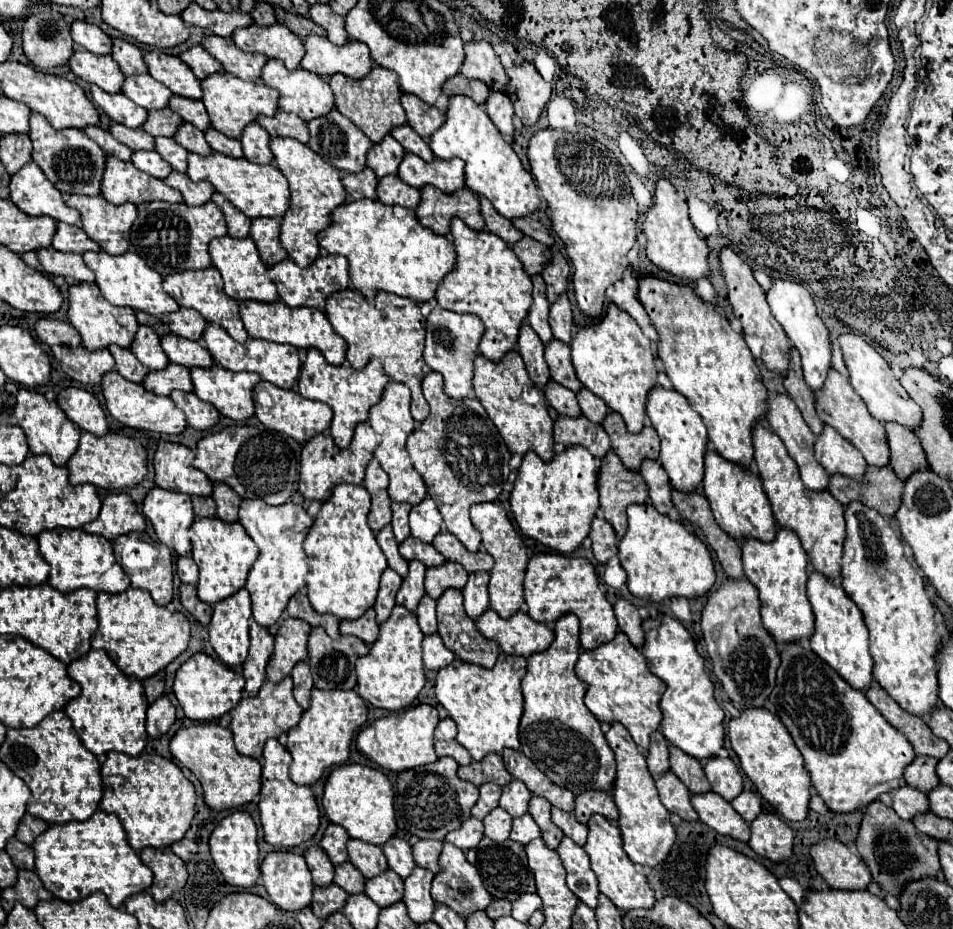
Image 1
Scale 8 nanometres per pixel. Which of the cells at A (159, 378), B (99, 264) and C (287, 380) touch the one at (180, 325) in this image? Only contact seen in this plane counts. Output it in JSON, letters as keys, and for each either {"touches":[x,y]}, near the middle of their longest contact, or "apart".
{"A":"apart","B":{"touches":[170,312]},"C":{"touches":[202,331]}}

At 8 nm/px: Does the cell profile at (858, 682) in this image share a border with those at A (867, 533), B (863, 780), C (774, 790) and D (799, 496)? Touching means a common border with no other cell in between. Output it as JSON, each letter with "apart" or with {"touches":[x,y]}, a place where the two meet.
{"A":{"touches":[864,624]},"B":{"touches":[833,668]},"C":"apart","D":{"touches":[826,575]}}

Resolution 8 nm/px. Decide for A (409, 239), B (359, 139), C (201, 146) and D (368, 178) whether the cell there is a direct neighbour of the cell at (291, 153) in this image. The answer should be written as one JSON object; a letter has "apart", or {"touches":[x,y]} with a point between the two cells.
{"A":{"touches":[329,224]},"B":{"touches":[323,159]},"C":"apart","D":{"touches":[343,186]}}

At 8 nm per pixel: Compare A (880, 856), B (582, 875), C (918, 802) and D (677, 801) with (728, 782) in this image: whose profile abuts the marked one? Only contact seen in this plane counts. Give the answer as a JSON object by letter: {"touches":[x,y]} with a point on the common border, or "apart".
{"A":"apart","B":"apart","C":"apart","D":"apart"}

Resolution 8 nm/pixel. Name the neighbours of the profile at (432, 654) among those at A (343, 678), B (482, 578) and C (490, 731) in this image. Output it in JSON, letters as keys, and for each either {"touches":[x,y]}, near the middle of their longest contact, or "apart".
{"A":"apart","B":"apart","C":{"touches":[445,666]}}

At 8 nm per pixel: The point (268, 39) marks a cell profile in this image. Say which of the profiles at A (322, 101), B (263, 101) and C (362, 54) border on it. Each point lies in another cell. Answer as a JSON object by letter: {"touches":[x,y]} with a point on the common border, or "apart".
{"A":{"touches":[283,64]},"B":"apart","C":{"touches":[303,53]}}

